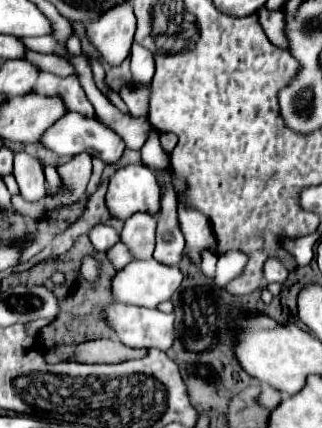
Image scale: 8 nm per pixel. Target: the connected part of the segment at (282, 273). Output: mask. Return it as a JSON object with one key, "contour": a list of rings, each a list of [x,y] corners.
{"contour":[[[269,257],[263,265],[263,273],[265,273],[265,279],[269,279],[271,283],[277,281],[277,283],[283,283],[287,279],[287,269],[285,265],[281,263],[281,259],[277,257]]]}

